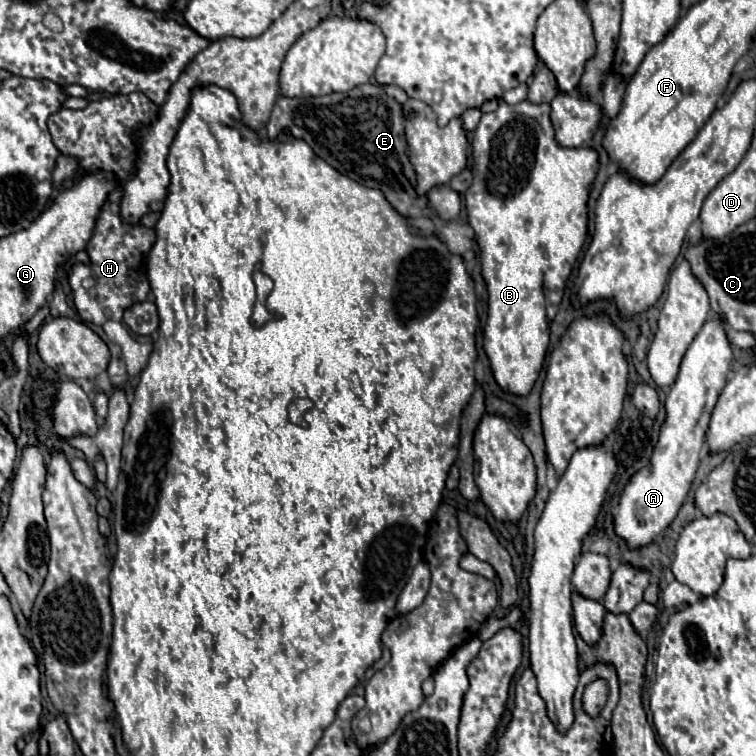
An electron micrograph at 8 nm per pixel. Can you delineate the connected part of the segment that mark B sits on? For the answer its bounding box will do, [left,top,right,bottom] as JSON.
[465,99,599,395]

